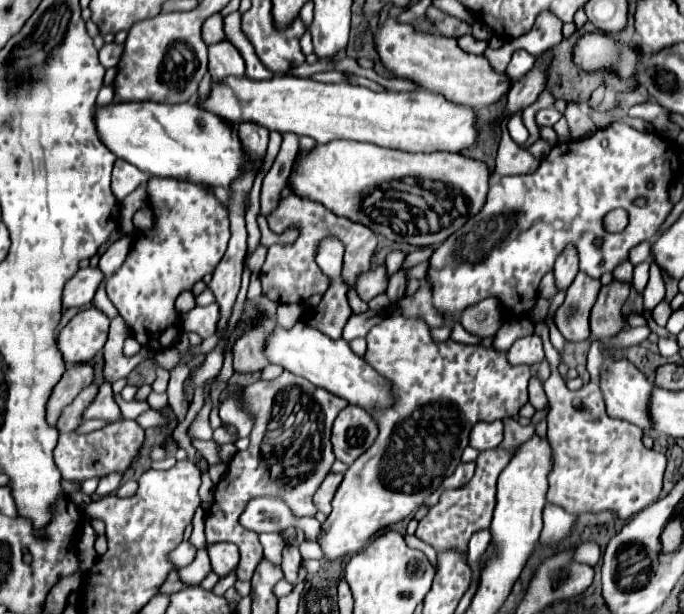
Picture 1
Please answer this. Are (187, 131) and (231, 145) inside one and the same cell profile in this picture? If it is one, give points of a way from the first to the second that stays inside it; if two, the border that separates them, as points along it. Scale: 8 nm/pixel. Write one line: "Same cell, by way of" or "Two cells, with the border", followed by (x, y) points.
Same cell, by way of (207, 140)

